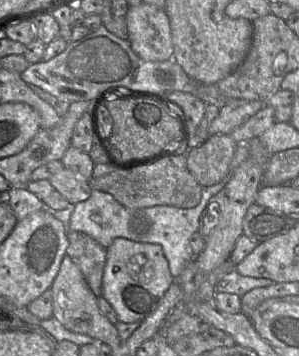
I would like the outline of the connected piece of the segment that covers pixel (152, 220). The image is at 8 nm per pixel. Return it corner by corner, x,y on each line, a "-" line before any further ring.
248,143
238,144
227,176
217,184
203,187
201,201
193,208
182,209
174,206
154,206
135,213
121,205
112,195
92,190
90,197
86,201
79,202
63,210
57,210
52,215
58,220
71,216
69,222
70,230
90,236
105,249
116,238
125,238
131,241
153,243
161,246
169,263
170,272
173,278
176,278
181,275
185,266
194,258
190,239
194,234
198,233
200,217
209,200
224,188
232,178
236,168
248,158
248,155

